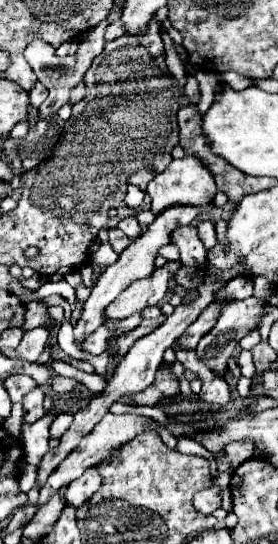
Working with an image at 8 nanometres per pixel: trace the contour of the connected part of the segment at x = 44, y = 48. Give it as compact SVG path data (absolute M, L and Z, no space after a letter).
M101 21L99 25L95 25L93 29L89 29L87 35L85 35L85 39L79 43L77 53L67 55L67 57L57 57L55 47L51 47L51 45L45 43L45 41L31 41L31 43L27 45L27 49L25 49L25 59L27 59L27 63L31 65L31 69L35 71L37 79L39 79L39 81L47 87L47 91L49 91L49 97L47 97L45 103L39 107L39 119L53 117L53 115L69 101L69 91L85 79L85 73L87 73L91 61L93 61L93 59L103 51L103 47L105 47L103 35L105 35L107 25L109 25L107 21Z

